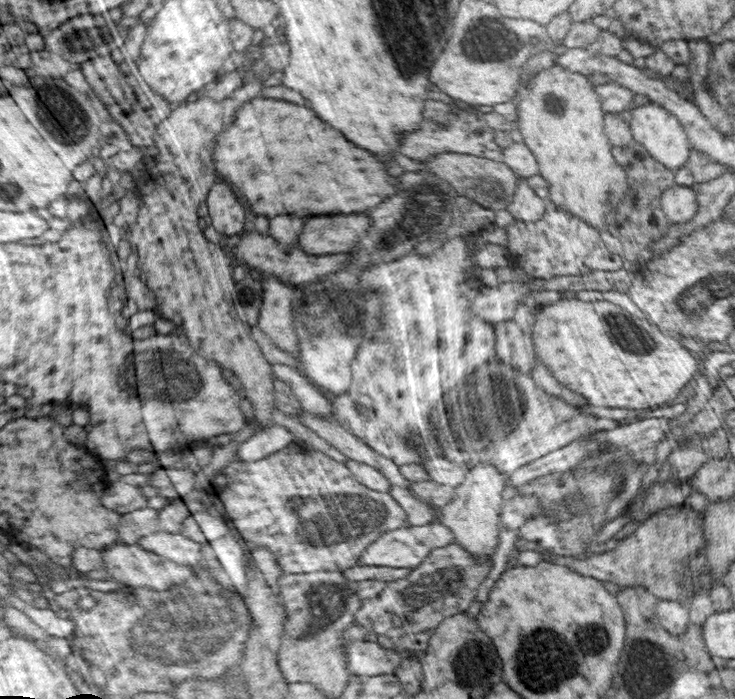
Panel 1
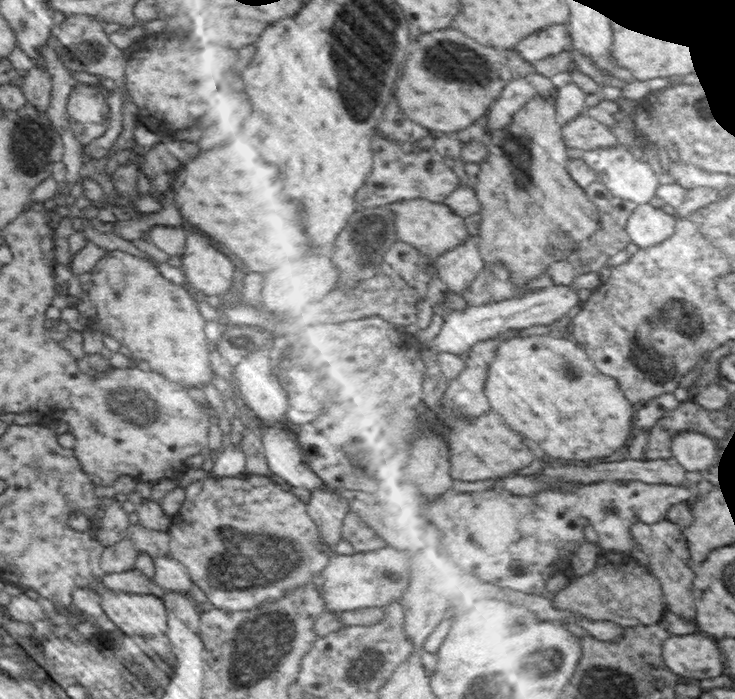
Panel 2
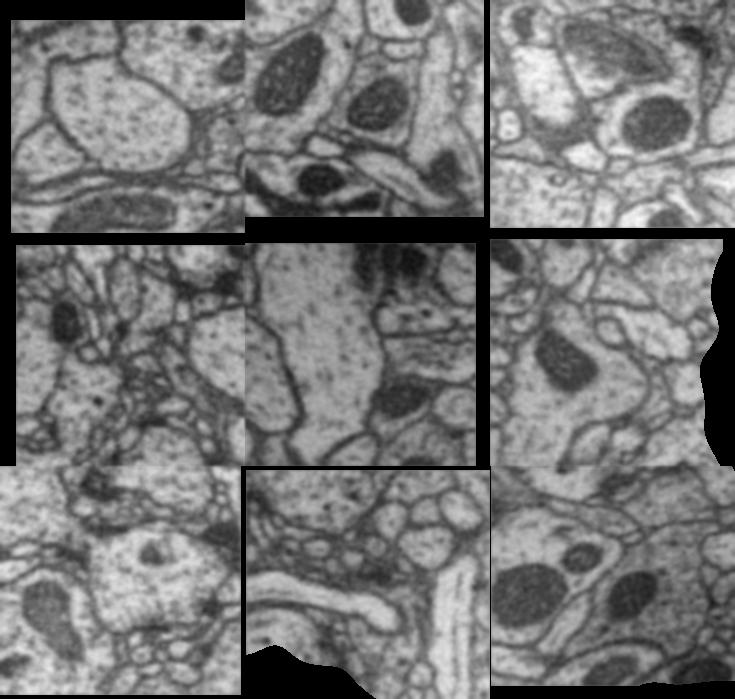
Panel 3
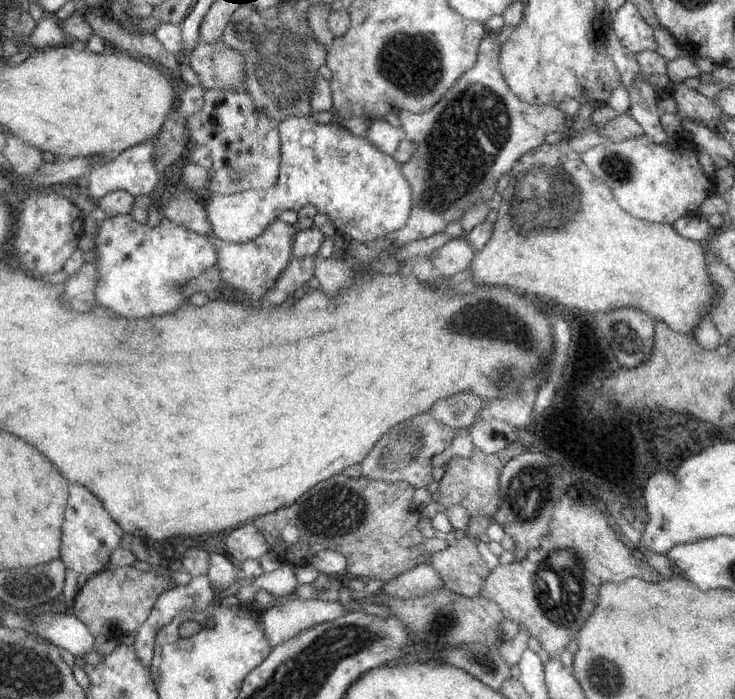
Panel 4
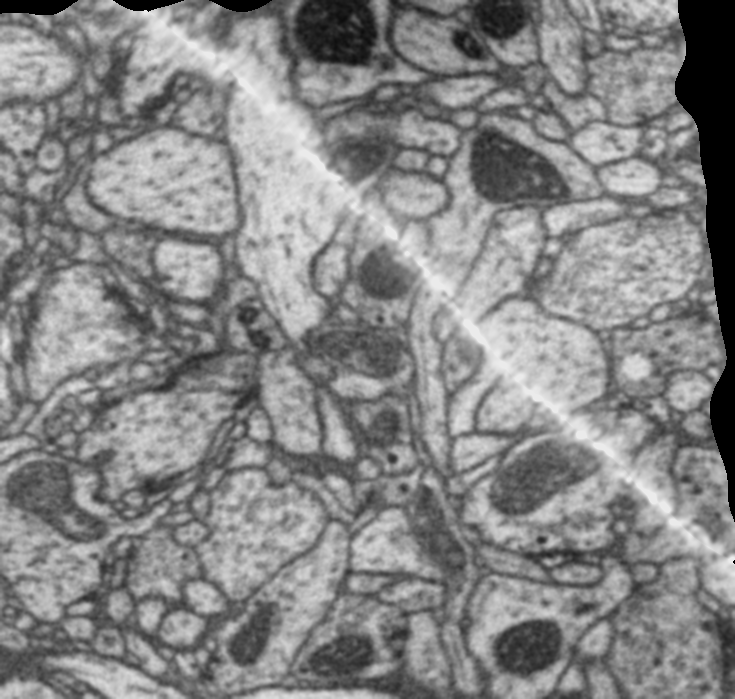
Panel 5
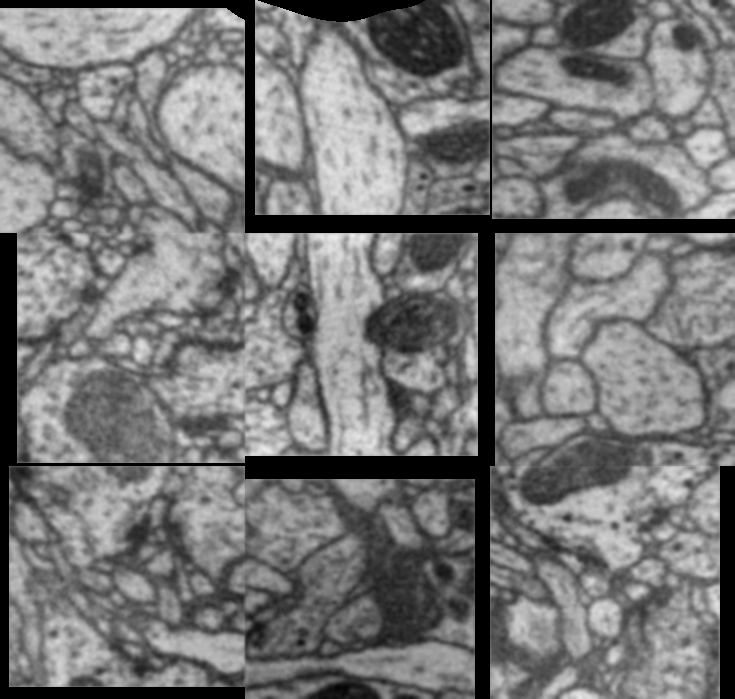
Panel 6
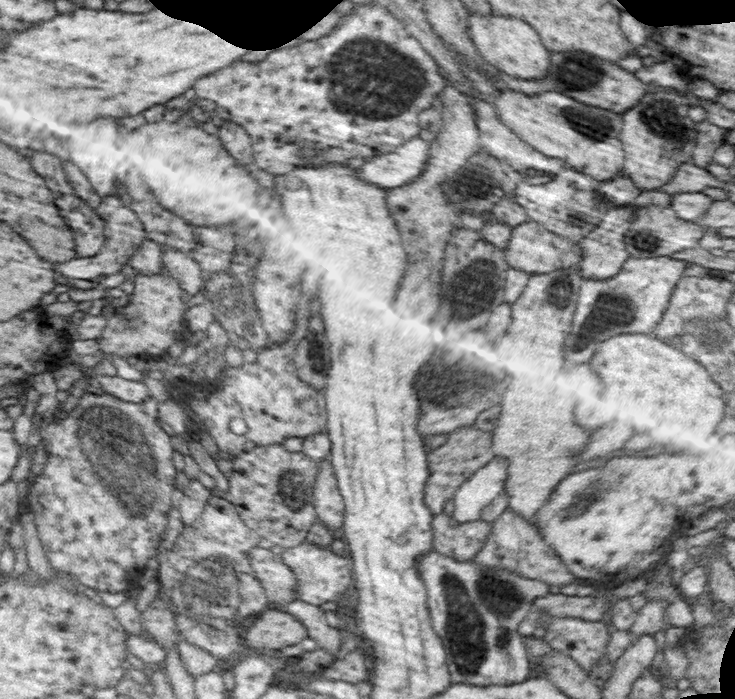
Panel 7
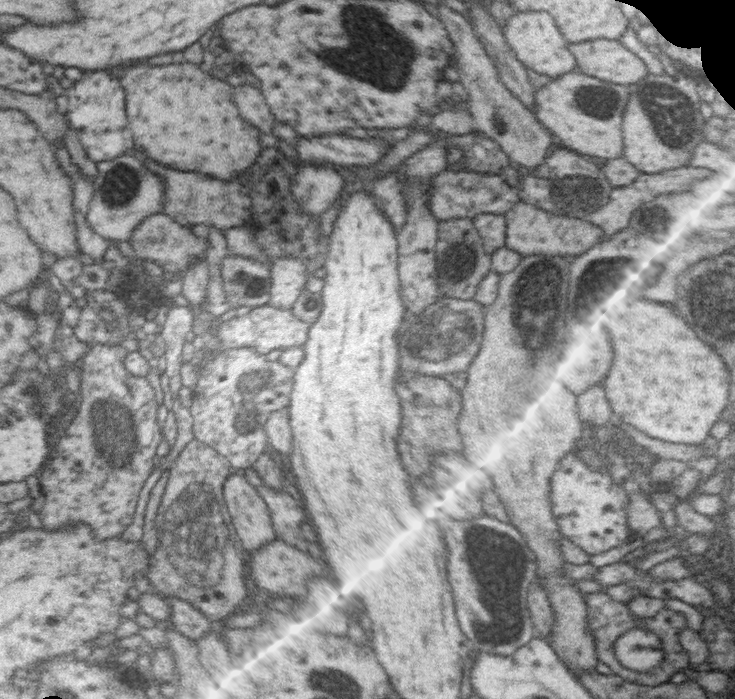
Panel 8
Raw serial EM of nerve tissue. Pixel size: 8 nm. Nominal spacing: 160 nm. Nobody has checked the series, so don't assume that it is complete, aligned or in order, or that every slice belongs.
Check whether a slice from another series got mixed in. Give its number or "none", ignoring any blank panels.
4

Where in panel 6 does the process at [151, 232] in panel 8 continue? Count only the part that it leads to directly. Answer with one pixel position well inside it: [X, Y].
[134, 191]

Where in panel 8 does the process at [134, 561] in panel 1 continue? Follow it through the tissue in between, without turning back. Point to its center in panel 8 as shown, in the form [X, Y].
[281, 571]

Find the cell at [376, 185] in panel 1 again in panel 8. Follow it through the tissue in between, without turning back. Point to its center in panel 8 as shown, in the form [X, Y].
[177, 114]

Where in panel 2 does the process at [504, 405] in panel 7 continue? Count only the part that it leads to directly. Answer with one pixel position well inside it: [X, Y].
[532, 213]

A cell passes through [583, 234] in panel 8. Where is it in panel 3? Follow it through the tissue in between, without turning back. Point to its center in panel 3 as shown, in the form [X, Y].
[465, 409]

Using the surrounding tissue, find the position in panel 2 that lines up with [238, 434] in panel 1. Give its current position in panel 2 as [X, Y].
[199, 466]

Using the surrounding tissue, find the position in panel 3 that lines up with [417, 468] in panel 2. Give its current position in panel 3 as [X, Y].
[706, 145]

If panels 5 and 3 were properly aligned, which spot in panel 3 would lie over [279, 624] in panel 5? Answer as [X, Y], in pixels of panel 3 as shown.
[315, 64]

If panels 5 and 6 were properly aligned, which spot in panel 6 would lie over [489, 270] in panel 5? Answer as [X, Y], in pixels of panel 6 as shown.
[574, 277]

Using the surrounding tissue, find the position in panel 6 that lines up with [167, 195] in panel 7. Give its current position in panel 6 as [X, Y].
[173, 139]

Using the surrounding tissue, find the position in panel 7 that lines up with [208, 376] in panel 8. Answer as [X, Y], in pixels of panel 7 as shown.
[234, 441]

